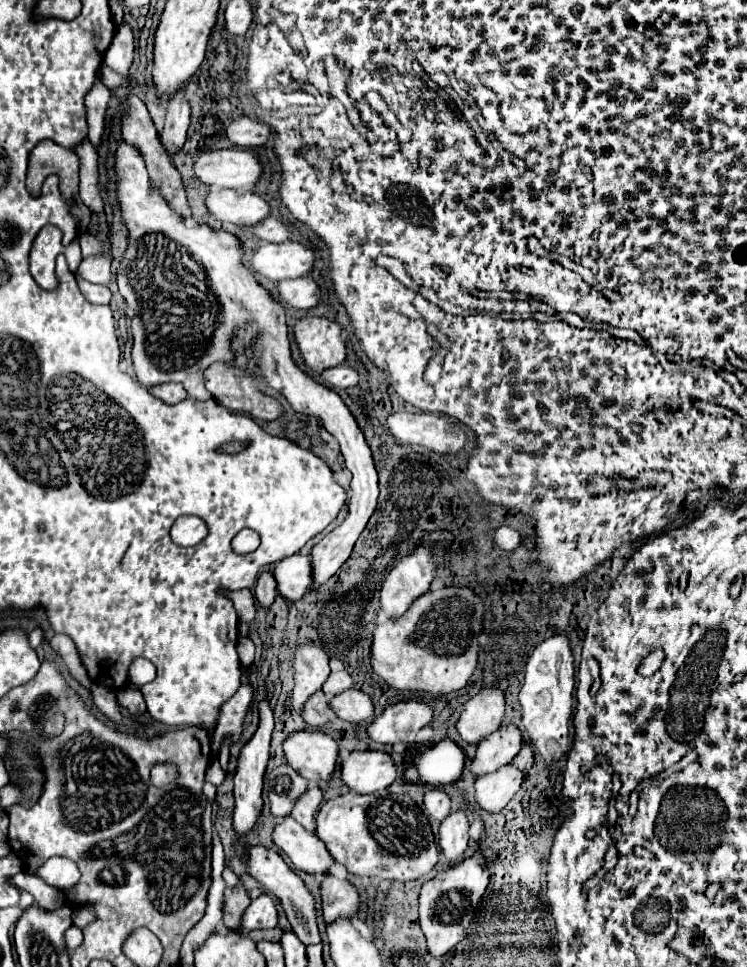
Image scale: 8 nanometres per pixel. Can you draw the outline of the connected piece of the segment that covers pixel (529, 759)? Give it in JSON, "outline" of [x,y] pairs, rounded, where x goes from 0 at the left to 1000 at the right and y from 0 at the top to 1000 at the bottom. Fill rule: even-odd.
{"outline":[[[700,769],[697,778],[687,784],[687,792],[692,792],[692,796],[697,796],[700,800],[708,800],[711,790],[714,790],[714,776],[708,769]]]}

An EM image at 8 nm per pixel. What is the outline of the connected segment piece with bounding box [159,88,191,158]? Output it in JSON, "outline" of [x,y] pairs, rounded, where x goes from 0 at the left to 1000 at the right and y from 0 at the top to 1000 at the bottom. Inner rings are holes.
{"outline":[[[248,91],[234,95],[226,105],[224,105],[224,120],[221,120],[221,130],[213,137],[213,145],[221,153],[221,157],[232,163],[234,159],[242,157],[245,149],[248,149],[248,141],[250,141],[250,132],[253,132],[253,118],[256,112],[245,101]],[[229,151],[229,153],[224,153]]]}

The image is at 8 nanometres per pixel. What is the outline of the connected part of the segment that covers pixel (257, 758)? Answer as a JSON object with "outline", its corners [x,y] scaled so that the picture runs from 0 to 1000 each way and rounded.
{"outline":[[[355,720],[347,726],[347,753],[339,759],[339,763],[323,774],[320,784],[317,784],[317,796],[315,796],[315,815],[312,815],[312,823],[315,823],[315,842],[312,842],[312,856],[320,865],[331,862],[349,836],[352,836],[352,827],[349,827],[349,817],[352,817],[352,800],[357,794],[357,786],[360,786],[360,767],[363,767],[363,757],[365,757],[365,736],[360,730],[360,720]]]}

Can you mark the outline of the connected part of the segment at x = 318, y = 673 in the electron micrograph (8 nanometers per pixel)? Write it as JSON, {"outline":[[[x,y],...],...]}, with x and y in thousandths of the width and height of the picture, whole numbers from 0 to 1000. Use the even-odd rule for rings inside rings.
{"outline":[[[403,666],[392,678],[395,691],[395,711],[392,711],[392,732],[403,736],[408,724],[430,711],[440,699],[440,678],[422,666]]]}

